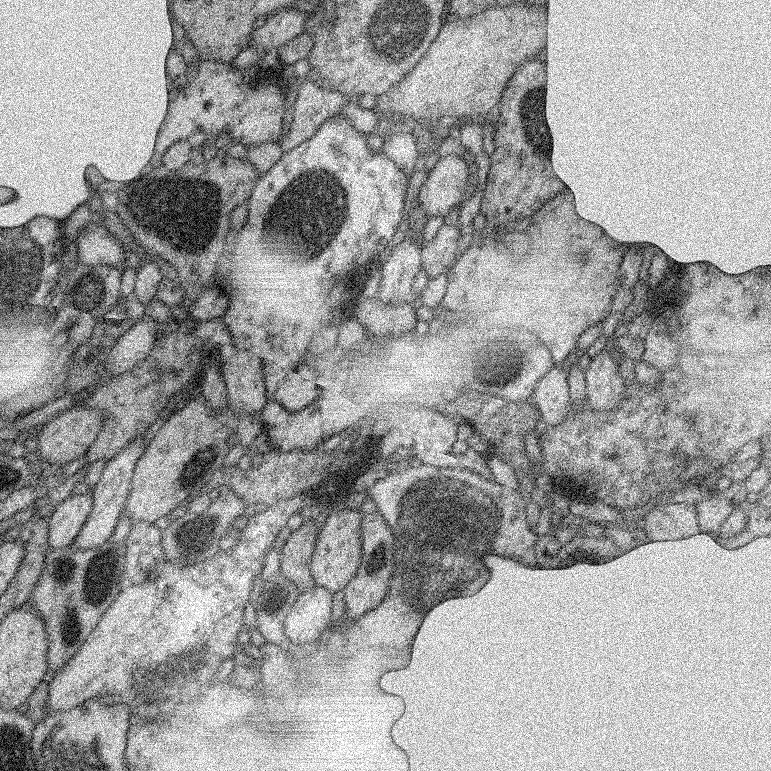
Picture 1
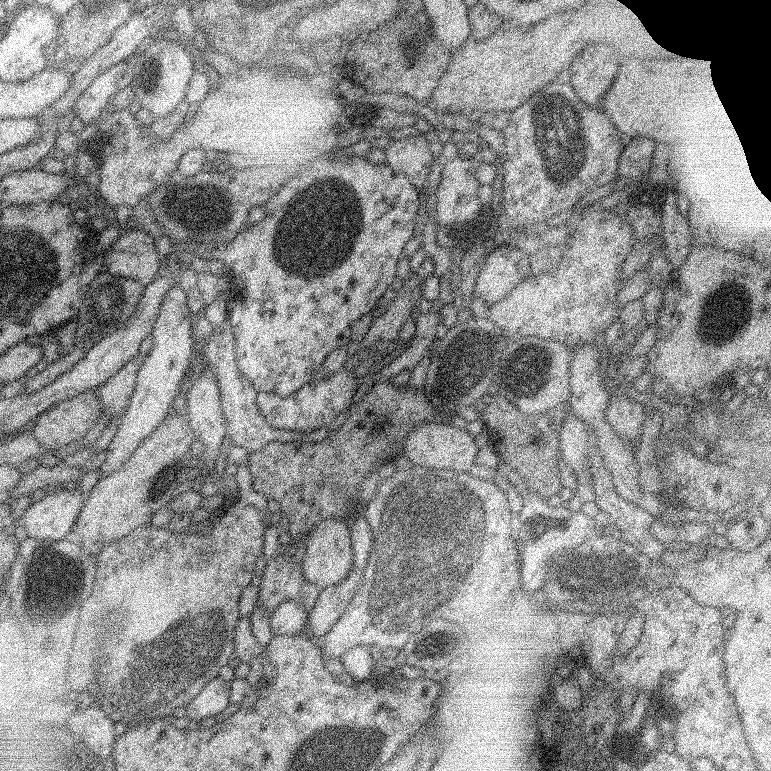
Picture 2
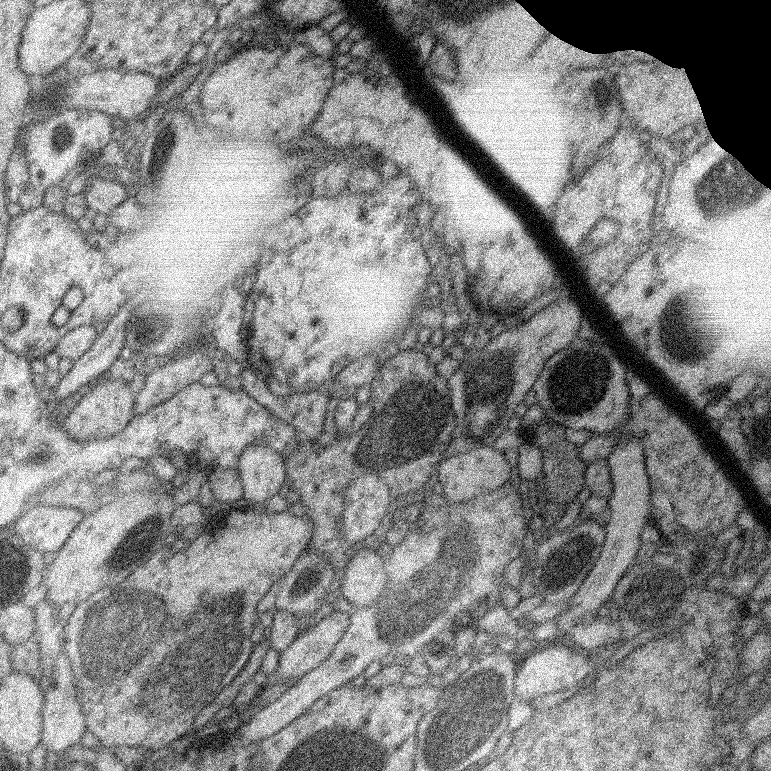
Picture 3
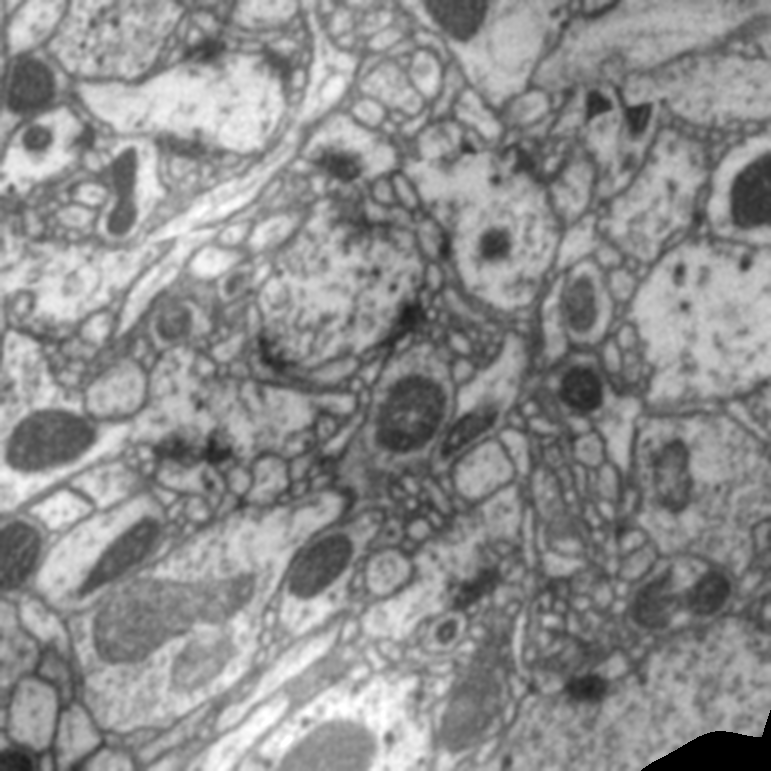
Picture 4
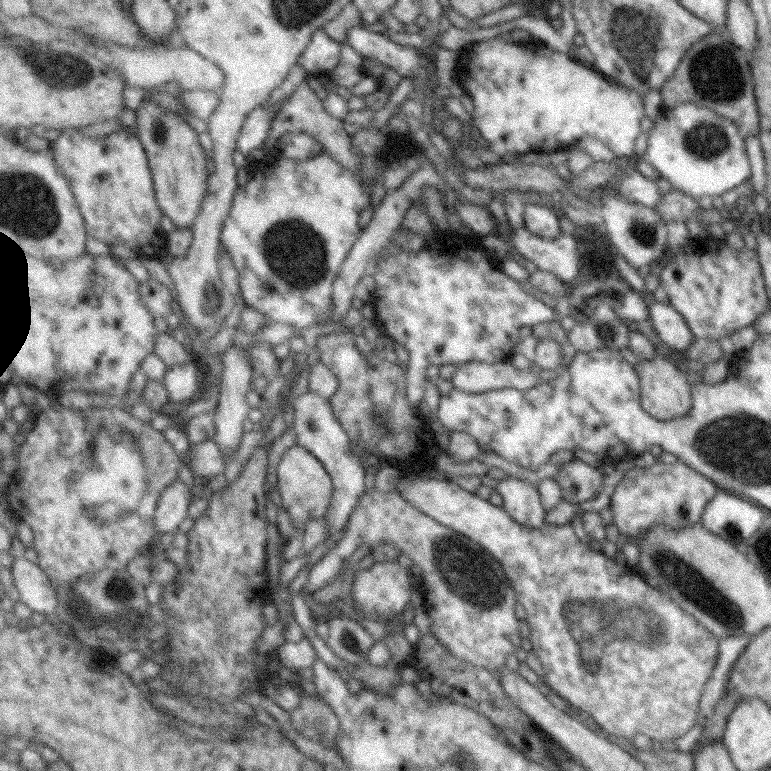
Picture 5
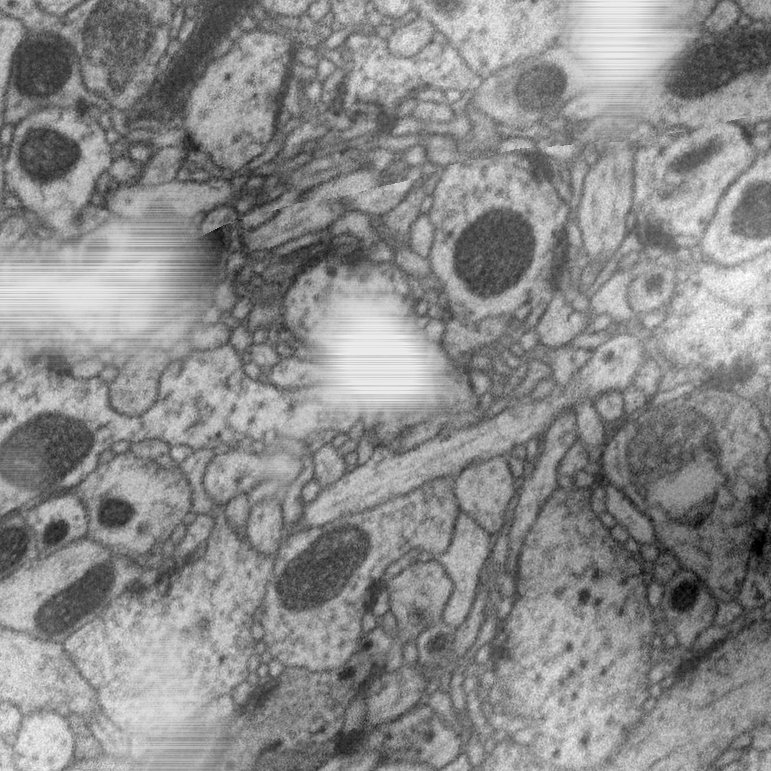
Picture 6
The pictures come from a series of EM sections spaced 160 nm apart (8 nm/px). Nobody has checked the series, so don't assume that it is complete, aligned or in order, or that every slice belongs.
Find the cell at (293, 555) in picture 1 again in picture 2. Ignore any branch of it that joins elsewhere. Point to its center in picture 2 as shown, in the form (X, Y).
(283, 581)

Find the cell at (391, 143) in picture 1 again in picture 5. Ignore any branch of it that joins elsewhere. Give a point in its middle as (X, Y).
(295, 223)

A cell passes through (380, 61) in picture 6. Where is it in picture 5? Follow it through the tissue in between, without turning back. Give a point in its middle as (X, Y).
(320, 58)

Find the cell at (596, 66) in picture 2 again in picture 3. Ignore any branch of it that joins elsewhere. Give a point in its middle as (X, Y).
(585, 102)

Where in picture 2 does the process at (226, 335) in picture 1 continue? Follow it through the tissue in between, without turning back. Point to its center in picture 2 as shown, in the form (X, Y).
(246, 426)

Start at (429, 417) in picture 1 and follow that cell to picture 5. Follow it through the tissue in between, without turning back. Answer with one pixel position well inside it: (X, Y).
(303, 486)

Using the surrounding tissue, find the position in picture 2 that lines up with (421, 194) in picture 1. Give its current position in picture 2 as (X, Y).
(436, 199)

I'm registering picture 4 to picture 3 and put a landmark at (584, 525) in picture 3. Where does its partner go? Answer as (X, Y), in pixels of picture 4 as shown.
(587, 516)

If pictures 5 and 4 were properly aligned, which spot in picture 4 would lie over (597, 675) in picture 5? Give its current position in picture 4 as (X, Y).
(192, 670)

